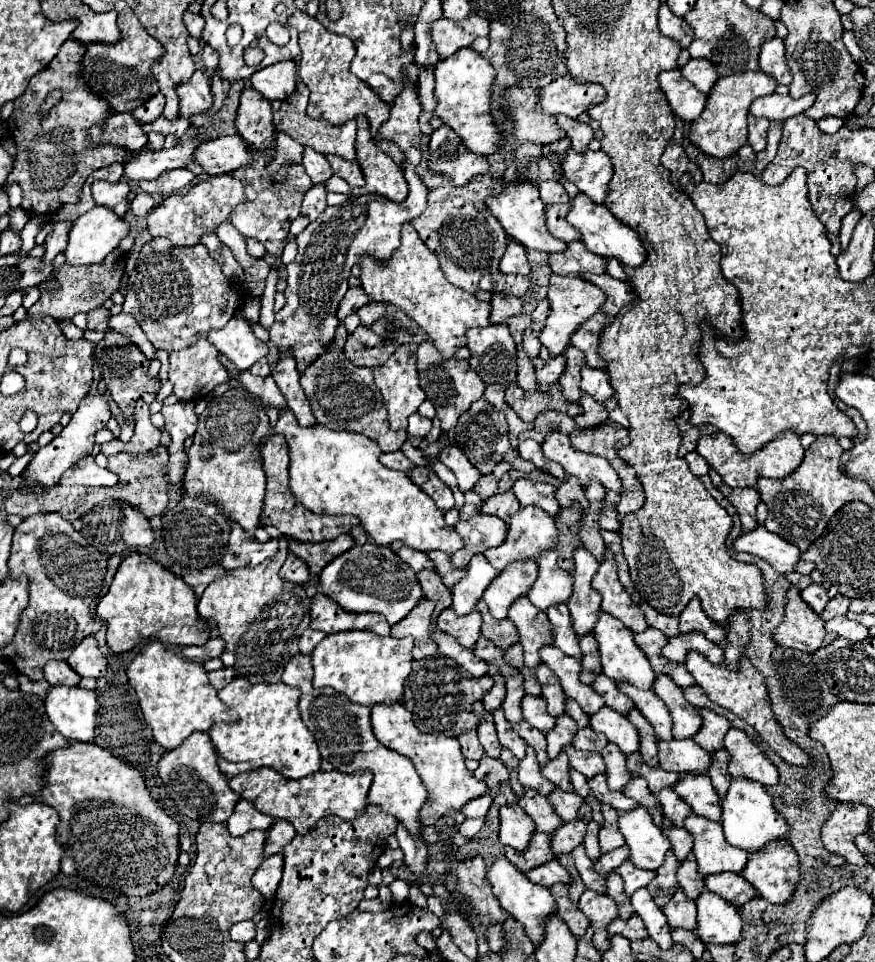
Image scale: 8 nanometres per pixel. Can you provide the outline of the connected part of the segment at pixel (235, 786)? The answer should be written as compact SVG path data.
M262 767L256 771L240 773L230 779L230 787L242 799L252 801L258 811L272 815L274 819L286 819L294 825L294 829L304 835L310 831L318 819L336 815L340 819L354 819L354 815L362 815L364 807L368 807L368 789L372 785L370 771L356 771L356 773L340 773L340 771L318 771L300 781L286 779L274 769Z

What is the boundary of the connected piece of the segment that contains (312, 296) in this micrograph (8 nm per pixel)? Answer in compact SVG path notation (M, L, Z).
M406 83L406 89L398 95L390 109L390 119L380 127L380 139L394 141L406 155L404 175L410 187L408 199L404 203L382 203L380 197L372 203L364 203L364 197L350 197L346 203L336 207L326 207L320 219L312 221L298 237L298 255L292 263L286 265L286 305L276 313L274 325L270 331L270 341L278 347L280 353L292 351L296 367L300 373L312 365L316 355L322 355L334 341L336 329L340 325L336 311L348 289L348 277L352 267L358 263L358 257L370 255L376 261L388 261L392 253L400 247L400 229L406 221L412 221L422 215L426 209L428 189L416 175L416 165L420 163L420 101L418 87Z

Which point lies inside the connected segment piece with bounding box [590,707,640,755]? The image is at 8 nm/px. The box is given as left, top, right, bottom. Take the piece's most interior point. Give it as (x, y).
(616, 727)

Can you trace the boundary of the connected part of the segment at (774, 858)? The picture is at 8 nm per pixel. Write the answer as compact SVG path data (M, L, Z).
M774 841L750 855L742 877L752 883L766 901L786 903L792 899L800 879L798 855L788 841Z

